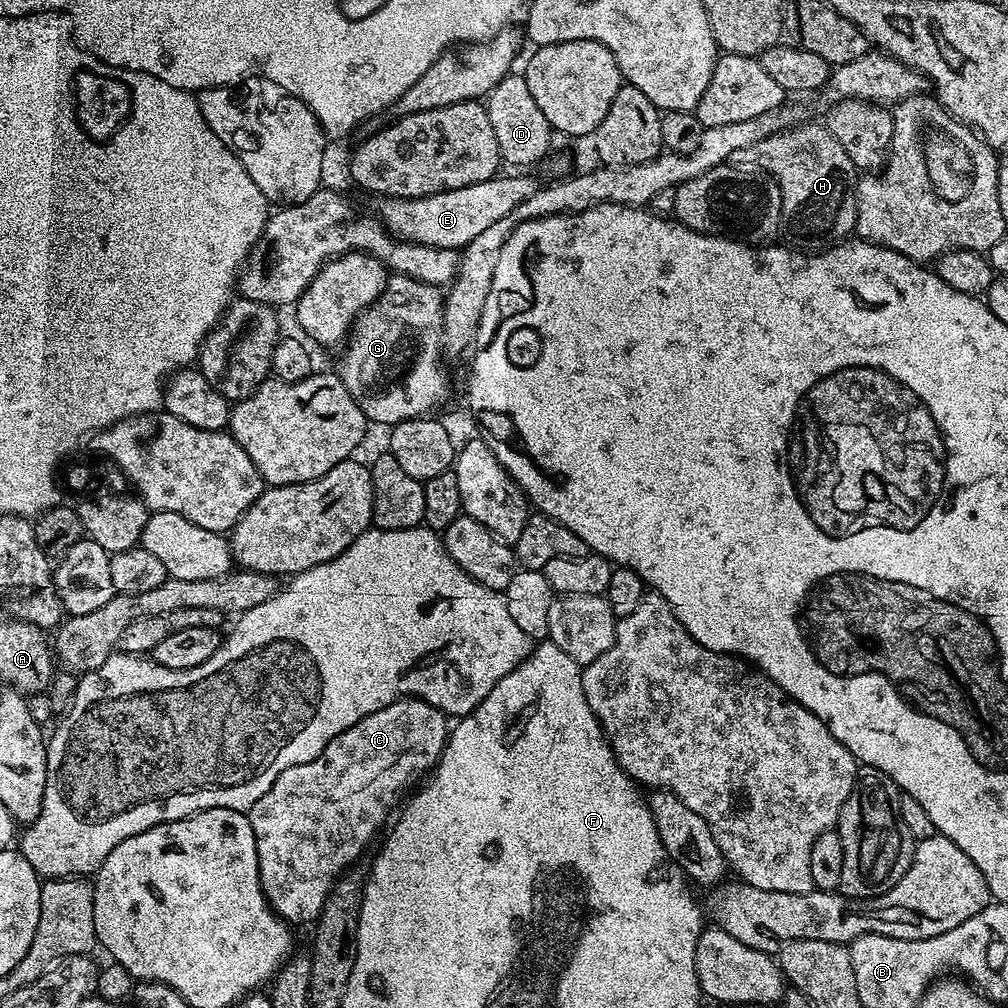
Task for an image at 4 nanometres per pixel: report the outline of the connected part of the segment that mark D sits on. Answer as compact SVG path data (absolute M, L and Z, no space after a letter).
M523 75L503 76L486 97L486 107L490 114L490 126L494 126L494 138L498 138L500 159L508 164L536 164L550 152L552 128L546 122L546 114L534 102L530 86L526 86Z

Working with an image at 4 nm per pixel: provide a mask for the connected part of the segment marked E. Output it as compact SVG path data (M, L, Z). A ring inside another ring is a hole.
M500 174L472 186L448 188L428 196L385 196L379 201L378 219L391 236L438 249L462 250L491 225L512 213L538 186L528 176Z

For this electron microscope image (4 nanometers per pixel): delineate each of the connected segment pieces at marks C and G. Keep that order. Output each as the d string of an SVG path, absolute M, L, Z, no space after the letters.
M397 698L390 706L362 718L350 726L350 730L335 736L321 759L302 766L290 766L290 770L278 774L274 786L254 802L246 815L254 830L264 896L281 920L293 926L307 920L319 920L326 898L337 880L371 846L372 839L381 835L380 827L389 823L388 811L403 794L404 787L414 783L423 772L428 774L435 769L444 753L444 745L448 743L449 731L449 717L425 700Z
M389 275L388 285L366 311L360 313L343 345L338 375L350 390L354 402L373 425L391 426L415 416L427 416L435 404L448 396L448 372L440 361L444 342L444 296L435 284L418 282L409 276Z

